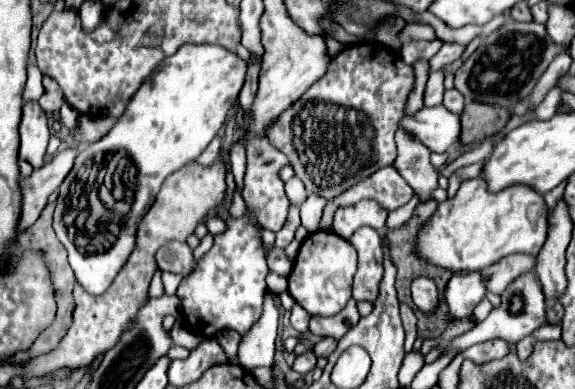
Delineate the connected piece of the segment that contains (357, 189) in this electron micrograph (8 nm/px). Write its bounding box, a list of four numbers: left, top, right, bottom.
[320,166,414,230]

